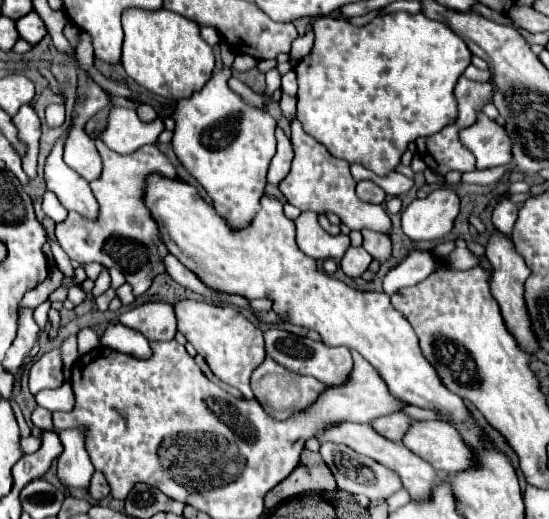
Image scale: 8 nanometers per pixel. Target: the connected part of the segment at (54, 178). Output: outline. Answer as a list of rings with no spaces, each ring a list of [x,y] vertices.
[[[73,119],[67,131],[57,139],[53,151],[45,161],[45,185],[53,191],[67,211],[83,213],[85,217],[97,217],[97,201],[89,189],[89,183],[77,175],[71,167],[63,161],[63,145],[73,127]]]

